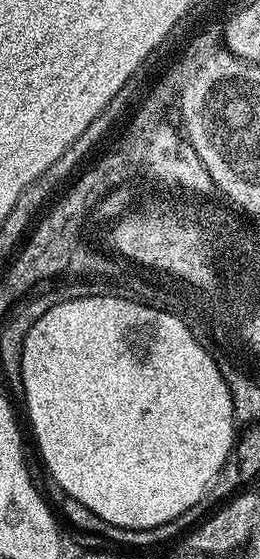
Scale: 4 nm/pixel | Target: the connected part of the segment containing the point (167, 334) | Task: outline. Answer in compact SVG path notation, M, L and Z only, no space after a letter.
M110 295L86 296L85 298L66 300L62 304L54 304L54 308L50 308L50 312L46 312L46 316L38 319L30 328L30 332L26 332L26 340L22 344L22 368L20 369L22 393L24 393L24 402L28 405L28 422L32 425L32 434L36 437L36 446L40 449L41 456L44 457L44 466L52 473L53 480L61 486L59 489L63 493L68 494L74 500L78 500L78 504L86 504L86 508L90 508L90 512L94 512L94 516L98 516L118 528L149 530L150 528L158 528L158 524L166 524L170 520L180 518L182 512L186 512L186 508L194 508L194 504L198 504L202 500L202 496L208 493L208 485L214 481L218 476L218 472L226 464L228 457L232 455L232 447L237 439L238 423L235 408L232 406L230 390L224 379L221 363L216 363L208 355L207 348L195 338L196 336L194 331L188 328L178 315L171 315L170 312L159 311L158 308L148 307L146 304L135 303L134 300L122 299L118 296Z

